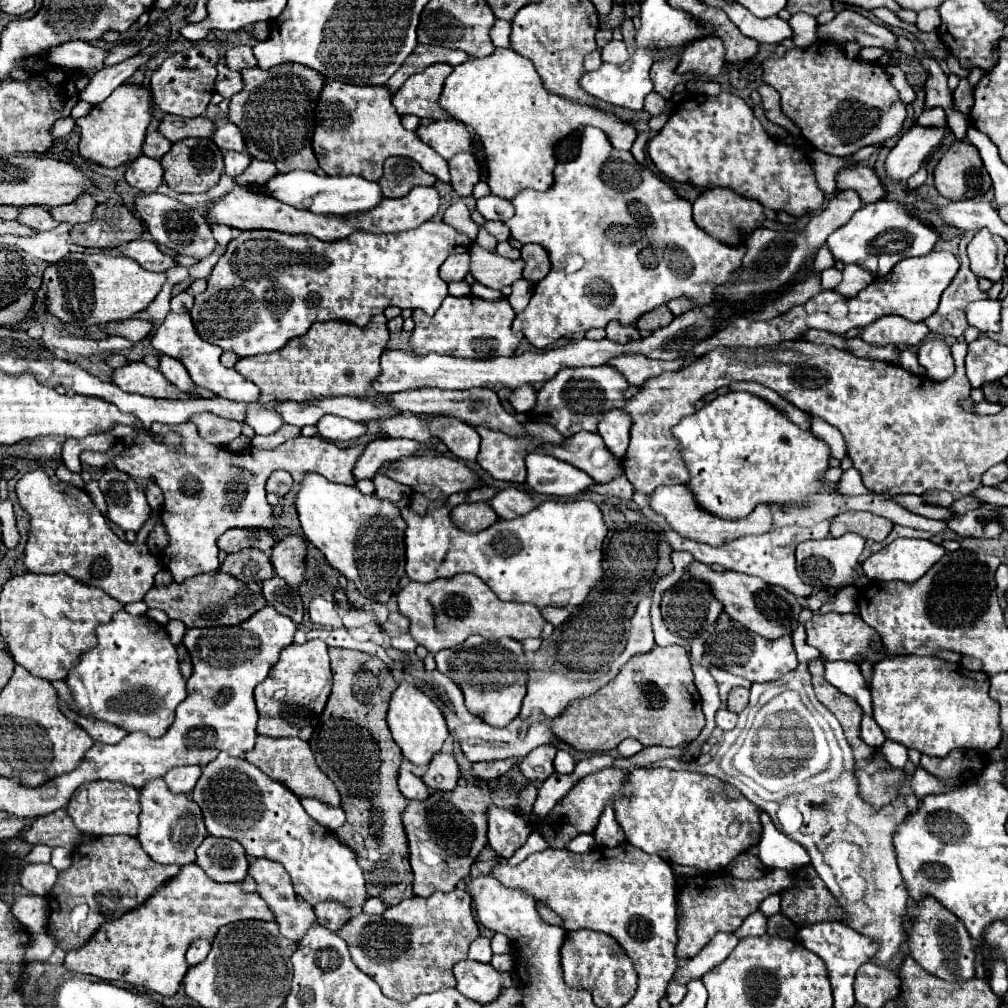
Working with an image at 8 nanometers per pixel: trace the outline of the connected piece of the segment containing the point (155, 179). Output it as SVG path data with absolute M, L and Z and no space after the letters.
M141 154L137 160L133 160L127 166L125 178L133 188L141 192L155 192L157 186L163 182L163 168L159 160L153 160Z

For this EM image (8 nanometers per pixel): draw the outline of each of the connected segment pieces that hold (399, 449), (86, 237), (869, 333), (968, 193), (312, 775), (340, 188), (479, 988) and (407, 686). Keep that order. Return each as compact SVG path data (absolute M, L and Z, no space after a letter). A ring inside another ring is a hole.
M387 438L387 440L373 440L363 456L359 458L359 464L355 464L355 478L373 478L377 468L381 468L383 462L387 460L399 460L405 456L415 456L421 450L421 444L415 440L395 440L395 438Z
M107 200L97 204L93 220L75 224L69 232L71 240L85 248L117 248L123 242L141 238L143 224L121 202Z
M901 316L879 318L875 324L869 324L861 336L869 344L919 344L929 334L925 322L909 322Z
M955 140L935 168L935 188L947 200L971 200L991 188L991 178L975 146Z
M257 736L255 748L245 754L245 760L259 766L271 780L281 782L287 786L295 796L299 798L317 798L329 806L339 806L341 796L335 788L335 784L319 770L315 764L315 756L307 742L299 738L269 738L269 736Z
M295 170L291 174L277 174L271 182L265 184L265 192L283 200L285 204L311 210L315 214L353 214L353 212L369 212L385 198L381 186L377 182L369 182L361 176L319 176L315 172Z
M465 960L465 962L457 962L453 966L453 974L457 978L457 990L479 1002L479 1004L489 1004L493 1002L501 988L507 986L515 986L515 974L503 974L497 972L491 964L481 964L481 962L473 962L473 960ZM513 976L513 982L511 982Z
M403 680L397 686L397 690L393 692L393 696L389 700L387 724L393 734L393 740L401 748L403 758L415 766L427 766L431 762L433 754L437 754L441 750L445 738L449 738L449 730L445 726L445 718L443 718L441 710L431 702L431 698L423 690L419 690L409 680Z

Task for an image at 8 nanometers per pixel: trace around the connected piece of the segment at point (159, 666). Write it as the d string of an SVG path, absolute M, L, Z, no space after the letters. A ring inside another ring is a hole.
M119 610L111 622L99 624L95 634L97 644L79 656L65 678L73 712L89 720L115 724L129 734L143 732L161 738L171 728L177 706L187 698L177 650L167 630L149 616L131 616Z

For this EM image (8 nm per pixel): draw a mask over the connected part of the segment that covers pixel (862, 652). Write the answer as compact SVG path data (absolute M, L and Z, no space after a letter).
M829 612L829 614L813 614L813 618L805 624L807 628L807 644L815 646L825 660L849 660L849 662L879 662L885 654L873 650L873 642L879 642L881 636L877 634L875 628L869 628L859 614L839 614L839 612Z

